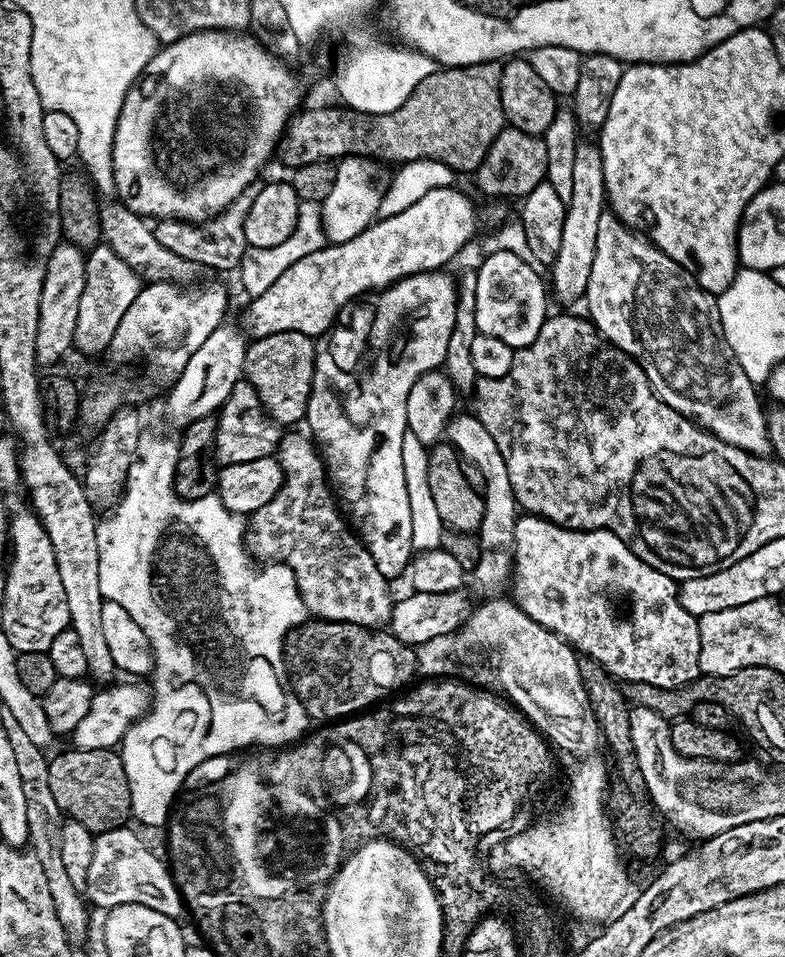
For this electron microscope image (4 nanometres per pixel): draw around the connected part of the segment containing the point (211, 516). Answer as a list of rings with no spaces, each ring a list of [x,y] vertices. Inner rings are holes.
[[[141,431],[140,441],[136,447],[136,459],[132,461],[128,471],[128,480],[124,484],[122,495],[115,501],[111,509],[112,516],[99,521],[96,526],[98,540],[98,586],[102,590],[105,601],[116,602],[130,614],[131,618],[145,631],[149,639],[149,646],[155,656],[154,675],[150,680],[151,704],[147,713],[132,724],[124,739],[118,745],[118,751],[126,778],[130,786],[132,799],[132,816],[140,819],[148,828],[163,829],[168,823],[169,815],[174,807],[180,787],[184,779],[199,766],[203,760],[212,760],[215,756],[224,756],[235,748],[248,748],[251,744],[260,743],[264,750],[279,750],[291,746],[305,735],[310,726],[310,719],[303,709],[301,702],[292,693],[288,683],[288,674],[284,666],[284,642],[292,628],[299,628],[309,619],[308,607],[302,602],[300,591],[296,585],[294,574],[287,566],[276,562],[271,565],[269,572],[255,572],[248,565],[249,557],[246,555],[246,520],[243,515],[226,510],[226,506],[213,494],[203,496],[197,500],[182,500],[176,494],[174,478],[176,477],[176,463],[180,453],[179,443],[168,436],[159,436],[156,432]]]

